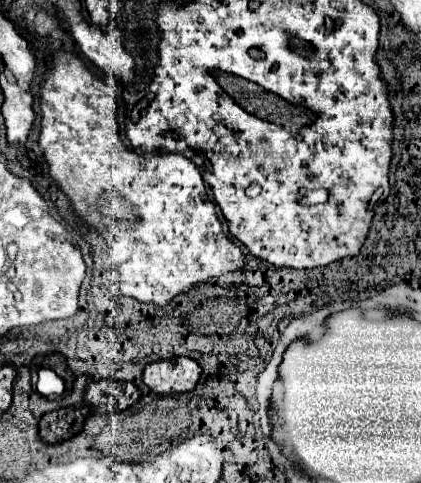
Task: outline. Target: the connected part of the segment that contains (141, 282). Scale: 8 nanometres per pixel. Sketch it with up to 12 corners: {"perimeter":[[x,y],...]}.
{"perimeter":[[53,53],[39,147],[107,241],[165,307],[243,269],[179,153],[141,157],[118,82]]}

